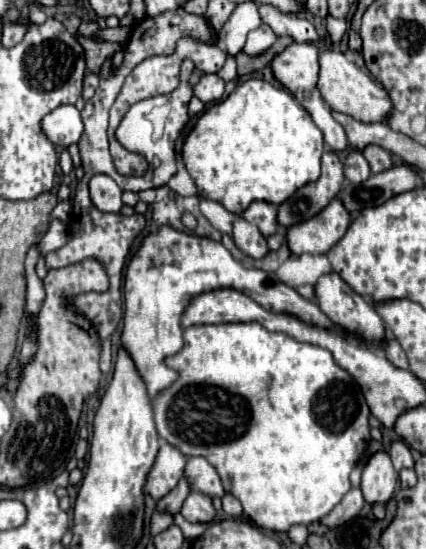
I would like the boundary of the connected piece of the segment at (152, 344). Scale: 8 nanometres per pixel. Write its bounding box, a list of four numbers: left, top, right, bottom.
[122,225,334,397]

